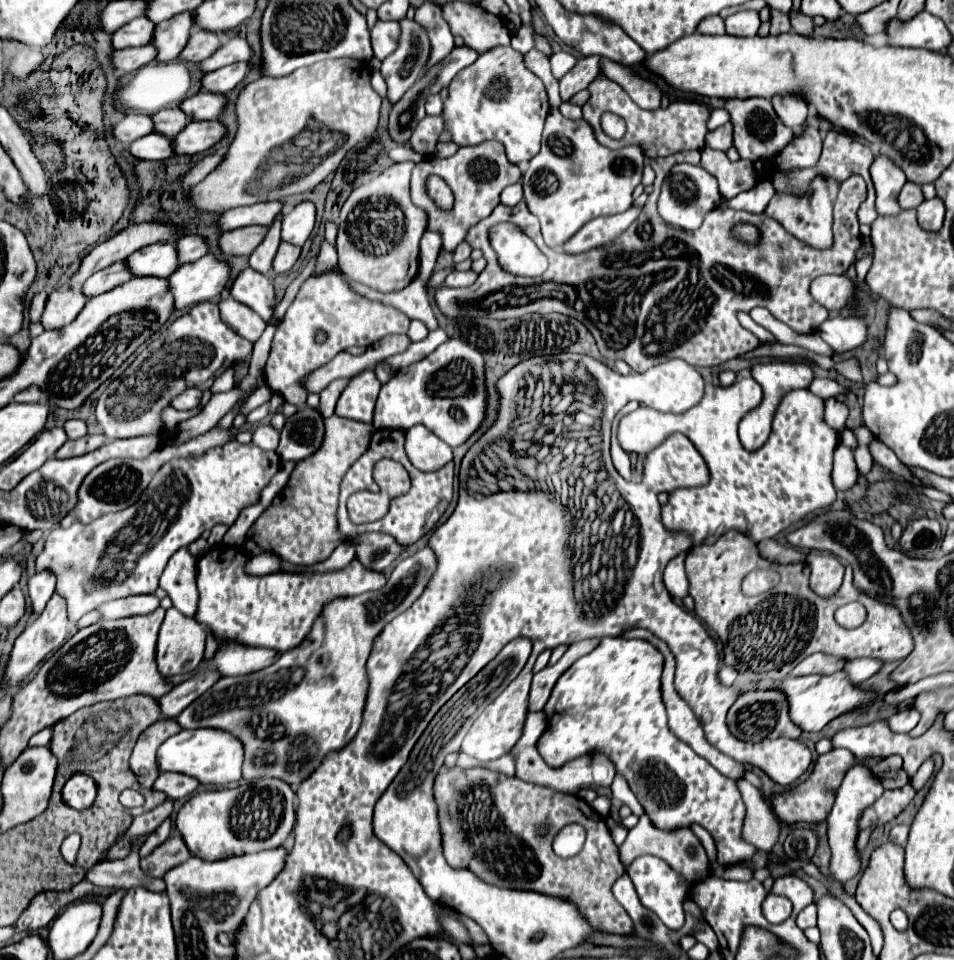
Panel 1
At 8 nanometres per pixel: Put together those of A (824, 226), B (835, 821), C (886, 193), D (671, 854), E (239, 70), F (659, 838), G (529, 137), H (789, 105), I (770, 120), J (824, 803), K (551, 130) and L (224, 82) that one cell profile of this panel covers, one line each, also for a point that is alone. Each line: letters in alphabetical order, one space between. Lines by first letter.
A
B
C
D F
E L
G
H
I
J
K

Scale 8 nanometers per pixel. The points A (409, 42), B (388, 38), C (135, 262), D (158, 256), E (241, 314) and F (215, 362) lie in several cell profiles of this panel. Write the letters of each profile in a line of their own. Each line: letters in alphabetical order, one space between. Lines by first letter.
A
B
C D
E
F

